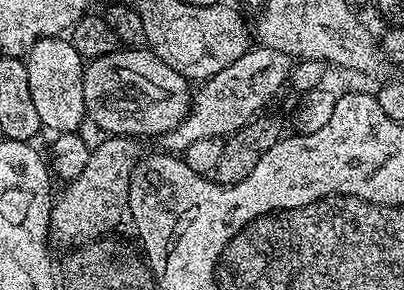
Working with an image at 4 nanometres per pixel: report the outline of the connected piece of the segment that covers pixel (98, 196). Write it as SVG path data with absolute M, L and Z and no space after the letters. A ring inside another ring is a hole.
M116 135L113 137L106 137L102 141L102 145L92 148L92 156L90 161L86 161L86 170L82 172L77 179L71 180L67 184L68 187L64 192L55 196L52 204L52 212L50 213L50 225L48 226L48 233L51 242L57 243L63 249L71 249L80 247L84 243L91 243L94 239L105 238L120 222L125 222L126 209L120 203L127 207L128 194L130 193L130 177L132 171L136 168L136 163L142 157L142 150L135 138L127 137L123 139L122 136Z

